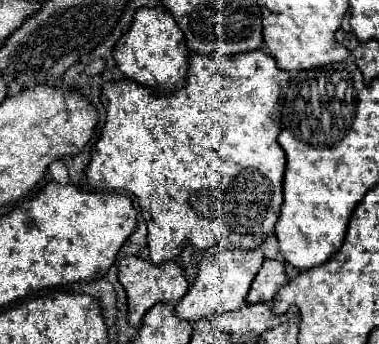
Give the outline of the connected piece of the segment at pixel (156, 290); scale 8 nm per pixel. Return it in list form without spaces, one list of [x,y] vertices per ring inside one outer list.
[[[123,257],[119,261],[119,281],[127,291],[127,305],[129,305],[129,323],[141,325],[145,313],[155,303],[177,303],[189,289],[189,281],[183,275],[183,265],[179,261],[169,261],[163,265],[153,265],[141,257]]]

